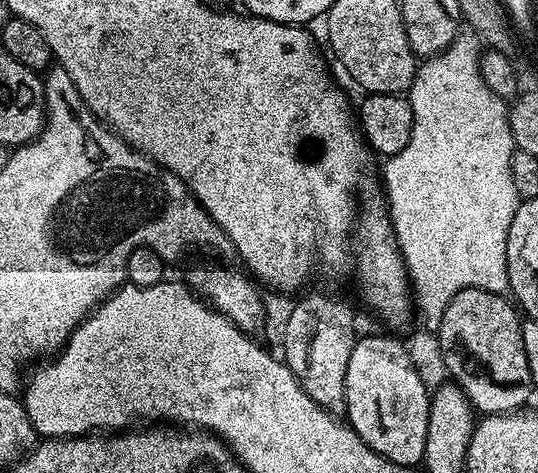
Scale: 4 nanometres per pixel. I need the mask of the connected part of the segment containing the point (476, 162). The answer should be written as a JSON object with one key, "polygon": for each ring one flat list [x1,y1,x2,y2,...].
{"polygon":[[462,34,443,52,423,59,417,65,408,89,414,115,412,138,400,154,389,157,383,163,386,165,380,168,380,183,390,221,394,223,398,251,410,276,416,312,422,315,422,324,430,334,437,333,444,310,448,310,448,302,452,302,460,290,479,288,499,294,510,292,506,265,508,230,520,203,516,182,512,178,516,149,507,101,484,86,484,78,480,78,479,55,479,41,473,35]]}

